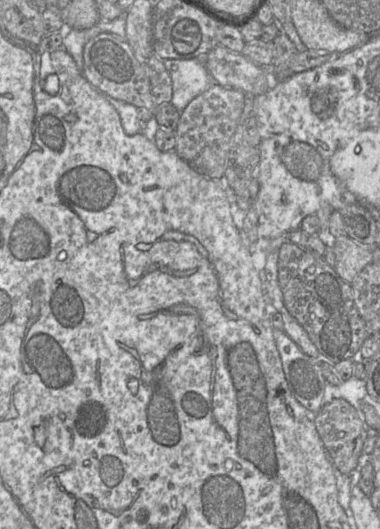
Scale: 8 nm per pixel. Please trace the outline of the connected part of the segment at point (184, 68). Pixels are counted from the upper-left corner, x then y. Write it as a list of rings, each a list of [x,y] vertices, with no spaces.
[[[202,58],[165,59],[163,64],[172,80],[170,103],[179,112],[215,83]]]

